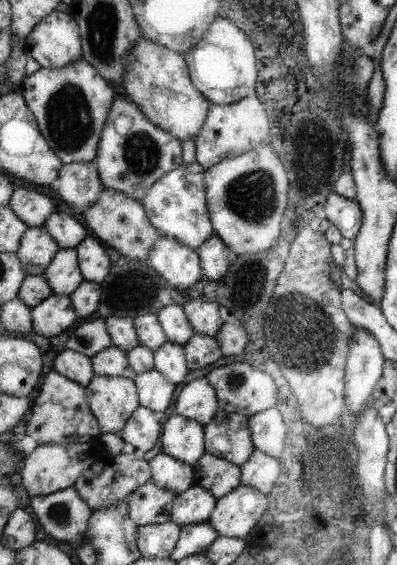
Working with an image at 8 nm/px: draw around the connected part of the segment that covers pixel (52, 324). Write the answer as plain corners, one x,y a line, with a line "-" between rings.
52,294
32,308
32,330
46,338
57,336
75,324
75,309
70,297

